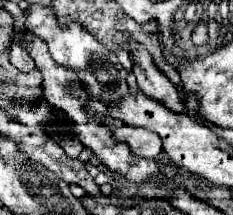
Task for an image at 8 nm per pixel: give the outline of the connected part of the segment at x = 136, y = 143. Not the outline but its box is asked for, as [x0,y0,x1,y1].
[112,125,162,159]

